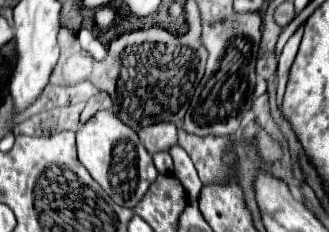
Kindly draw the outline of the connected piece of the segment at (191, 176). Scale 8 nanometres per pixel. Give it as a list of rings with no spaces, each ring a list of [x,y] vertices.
[[[175,144],[173,150],[169,150],[169,154],[173,156],[173,162],[175,162],[175,172],[173,174],[181,180],[181,184],[185,186],[189,198],[197,198],[203,184],[201,184],[201,180],[197,176],[197,170],[195,170],[189,154],[177,144]]]

